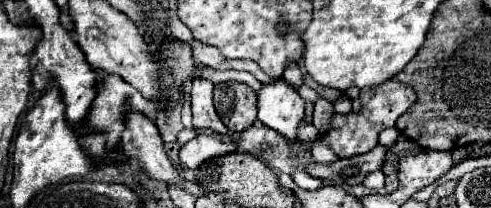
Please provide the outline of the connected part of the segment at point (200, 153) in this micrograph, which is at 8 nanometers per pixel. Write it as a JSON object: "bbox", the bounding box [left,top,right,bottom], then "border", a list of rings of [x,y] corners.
{"bbox":[179,135,235,169],"border":[[[197,135],[195,139],[191,139],[189,143],[185,143],[179,149],[179,163],[183,167],[189,169],[197,169],[203,161],[225,155],[225,153],[233,153],[235,147],[233,145],[225,145],[215,137],[207,137],[207,135]]]}

